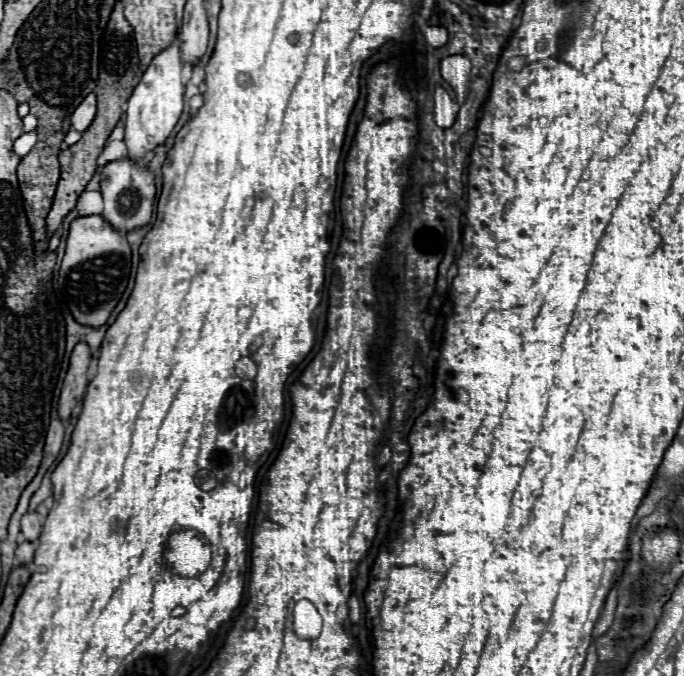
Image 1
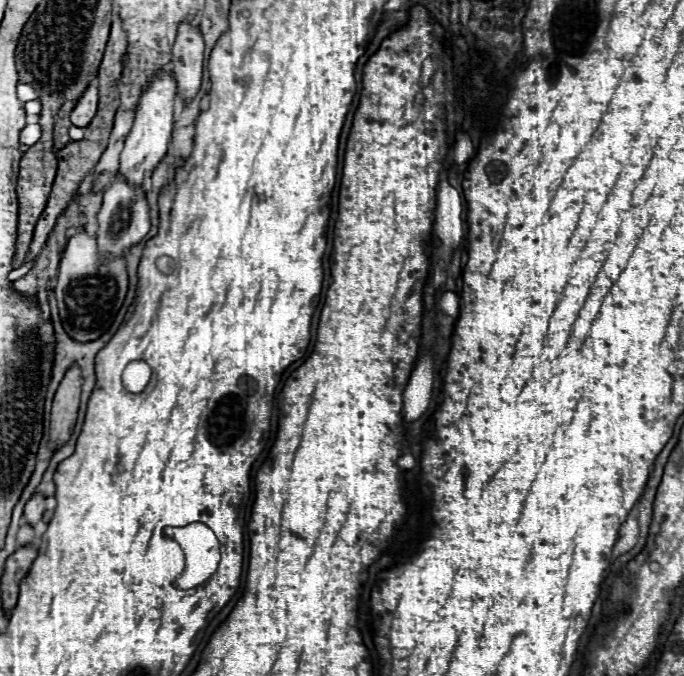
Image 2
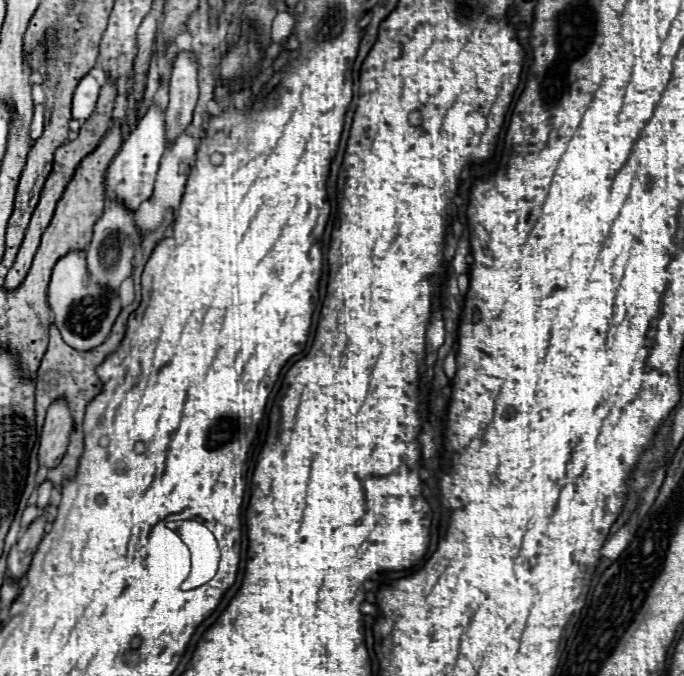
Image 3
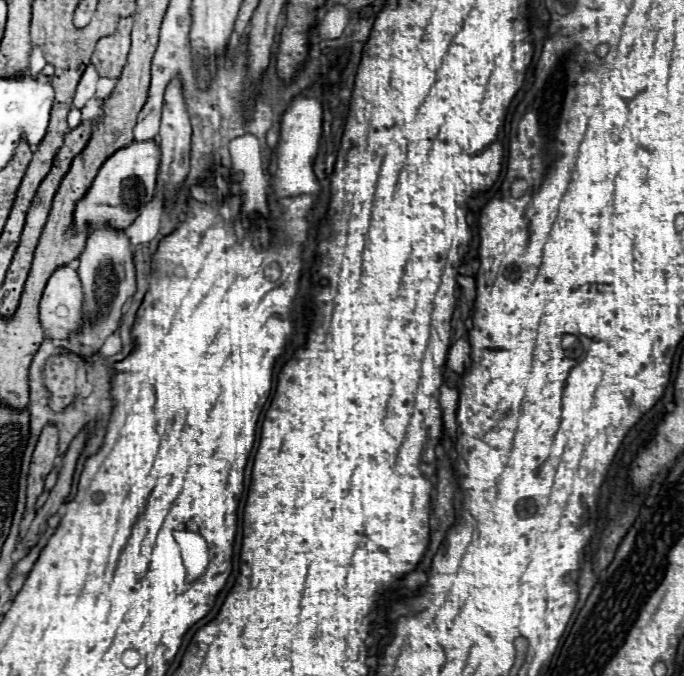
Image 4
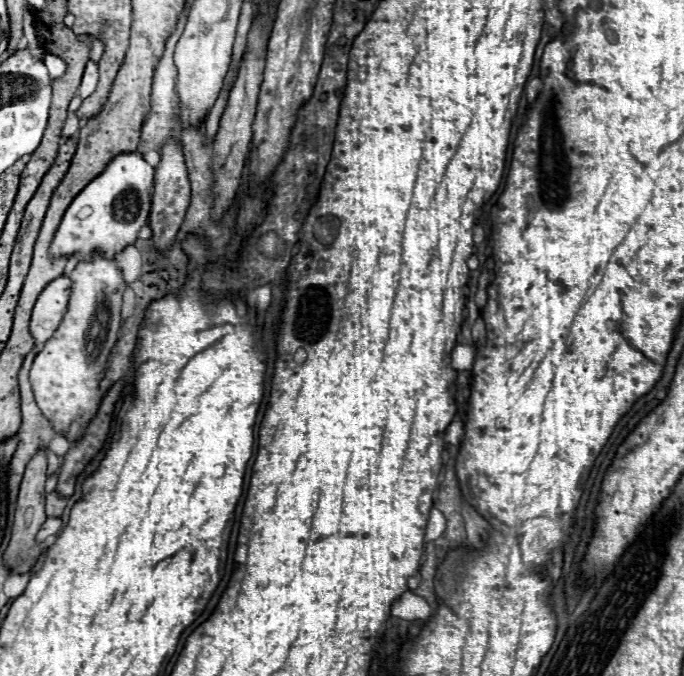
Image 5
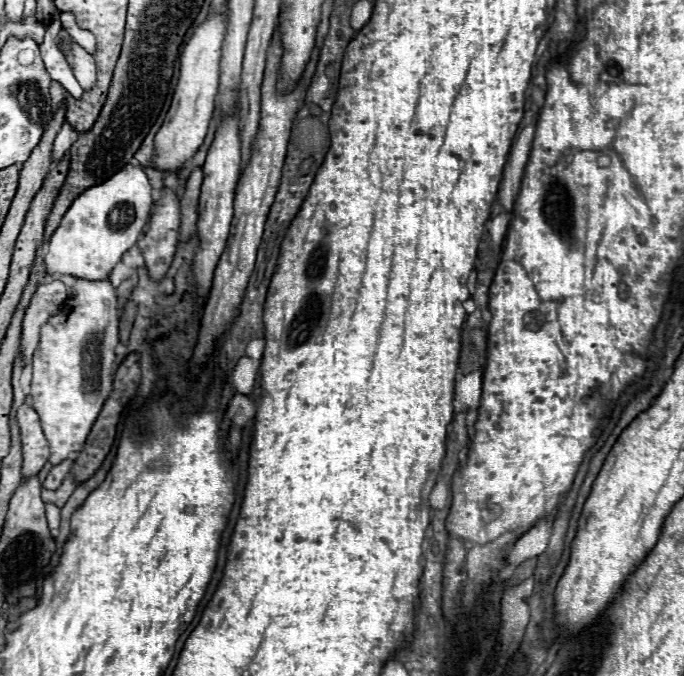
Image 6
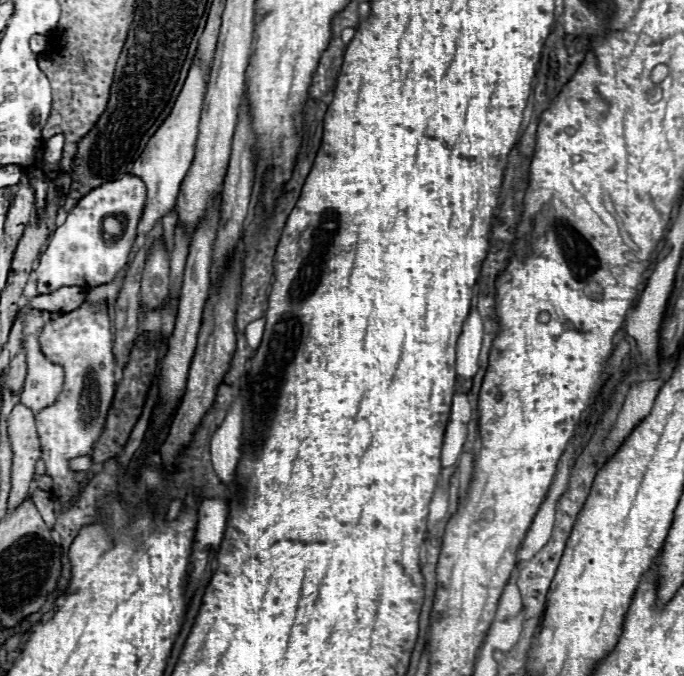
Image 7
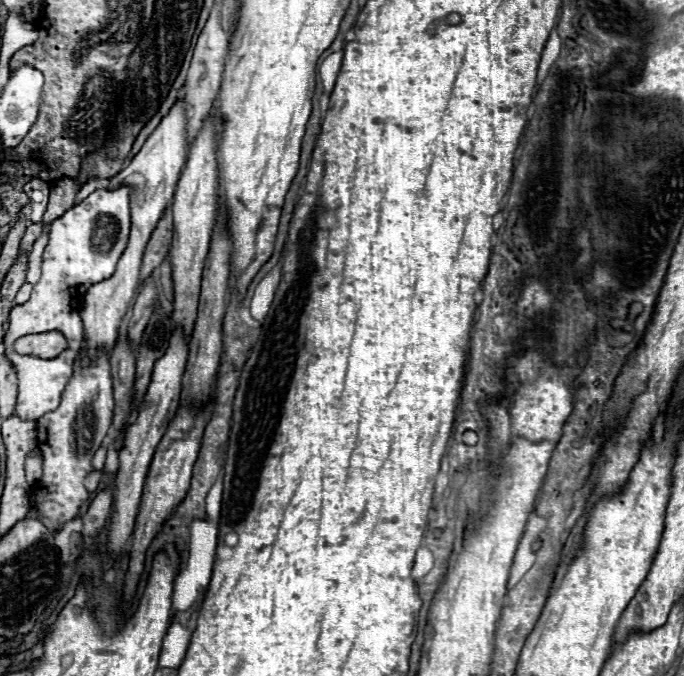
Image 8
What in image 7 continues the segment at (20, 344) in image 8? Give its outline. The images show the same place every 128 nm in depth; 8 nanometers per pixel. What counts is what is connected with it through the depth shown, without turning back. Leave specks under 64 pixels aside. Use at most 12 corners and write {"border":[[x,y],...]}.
{"border":[[106,304],[56,314],[38,342],[64,368],[36,414],[52,494],[82,488],[68,468],[90,454],[116,392]]}

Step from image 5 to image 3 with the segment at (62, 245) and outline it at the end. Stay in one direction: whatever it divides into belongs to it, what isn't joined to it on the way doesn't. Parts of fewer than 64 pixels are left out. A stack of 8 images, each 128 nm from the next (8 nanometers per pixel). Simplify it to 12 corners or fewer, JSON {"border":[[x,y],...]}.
{"border":[[152,104],[108,166],[114,198],[152,196],[166,150],[166,110]]}

